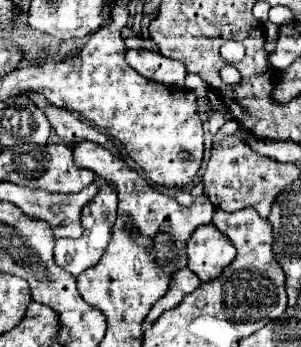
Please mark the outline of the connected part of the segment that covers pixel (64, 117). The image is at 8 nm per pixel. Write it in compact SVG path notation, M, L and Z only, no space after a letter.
M25 91L21 93L25 97L29 97L33 103L37 103L41 107L41 111L47 115L51 127L55 129L55 133L67 141L67 143L73 143L73 141L81 141L81 137L89 137L89 141L97 141L101 145L107 145L107 137L97 131L91 123L71 115L67 109L59 109L59 107L53 107L41 93L37 91Z

